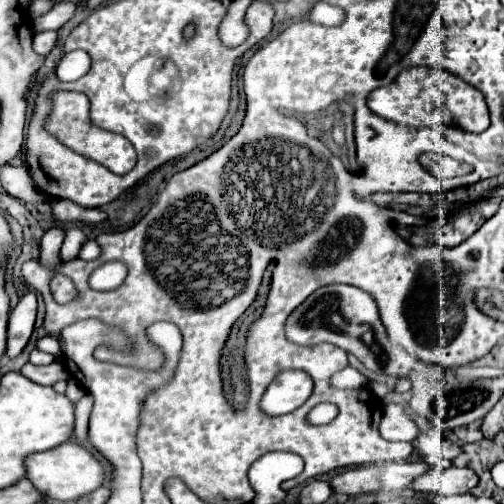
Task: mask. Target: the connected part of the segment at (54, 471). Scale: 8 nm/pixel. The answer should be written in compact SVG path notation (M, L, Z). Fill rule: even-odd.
M64 442L56 448L30 454L24 460L24 468L26 468L26 478L34 484L34 488L42 496L60 500L60 502L78 500L80 496L86 496L92 490L96 490L104 480L104 470L102 470L100 462L88 450L78 446L76 442Z

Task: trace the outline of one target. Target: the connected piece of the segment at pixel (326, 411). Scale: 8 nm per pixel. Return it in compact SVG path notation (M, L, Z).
M322 403L314 407L308 414L308 422L312 424L326 424L338 414L338 408L330 403Z

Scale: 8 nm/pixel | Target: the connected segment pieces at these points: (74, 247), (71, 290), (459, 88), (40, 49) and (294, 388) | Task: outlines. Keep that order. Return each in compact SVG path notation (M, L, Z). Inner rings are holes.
M64 226L64 244L62 244L60 256L62 258L76 258L84 240L86 240L86 236L78 226Z
M56 274L50 282L50 290L54 294L54 300L58 304L68 304L72 300L78 300L78 290L74 286L74 282L62 274Z
M415 66L410 70L404 70L388 86L372 90L368 96L368 107L382 118L388 118L388 120L394 120L396 124L412 126L412 128L458 126L464 132L482 134L490 126L488 108L480 90L472 88L470 84L466 84L458 76L452 76L446 70L427 66Z
M40 32L34 34L34 52L40 56L48 56L56 44L56 32Z
M286 370L272 381L260 400L260 410L268 416L282 416L306 402L312 394L312 380L302 370Z

